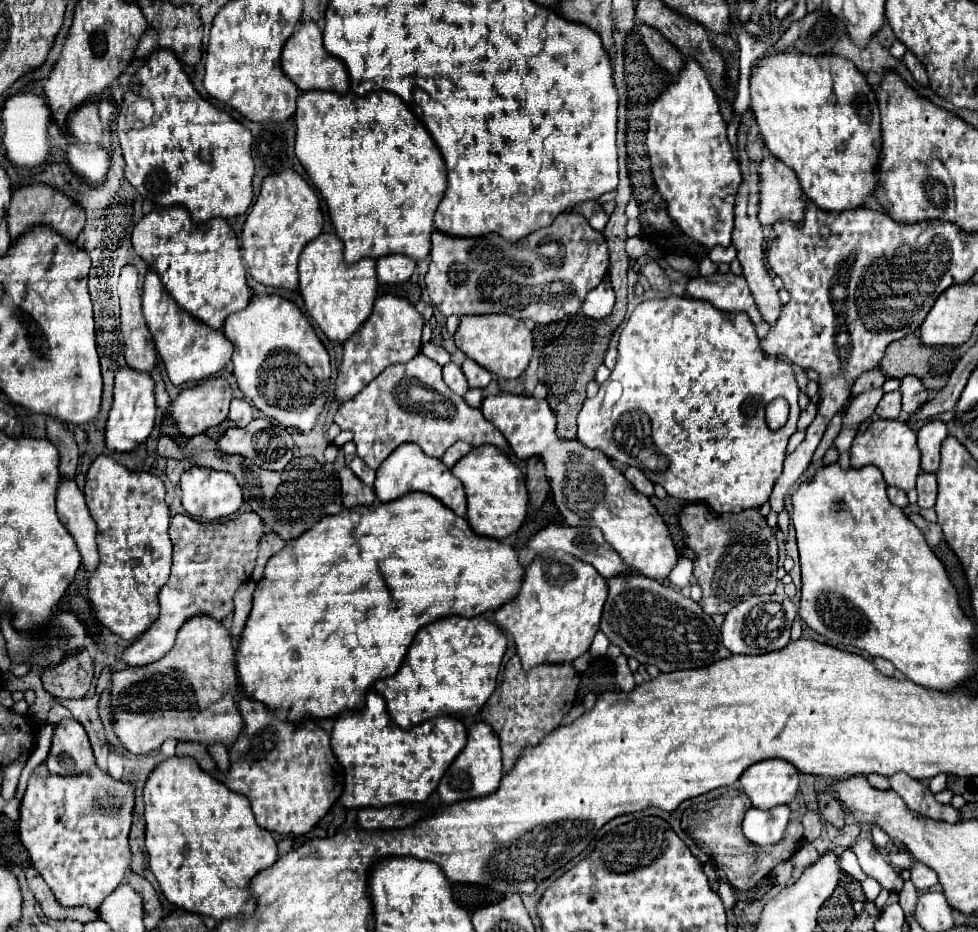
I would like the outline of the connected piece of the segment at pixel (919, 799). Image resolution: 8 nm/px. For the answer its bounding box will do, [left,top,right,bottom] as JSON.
[890,773,962,823]

